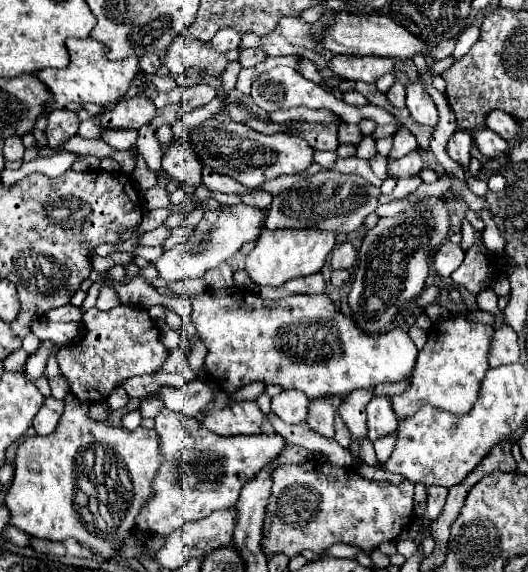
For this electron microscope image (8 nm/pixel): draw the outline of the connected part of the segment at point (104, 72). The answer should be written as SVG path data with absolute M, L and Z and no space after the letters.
M70 39L68 41L70 65L64 71L38 71L36 77L48 87L52 97L80 97L80 103L112 105L122 97L134 75L140 71L138 57L126 57L120 61L108 61L104 57L104 45L92 39Z

